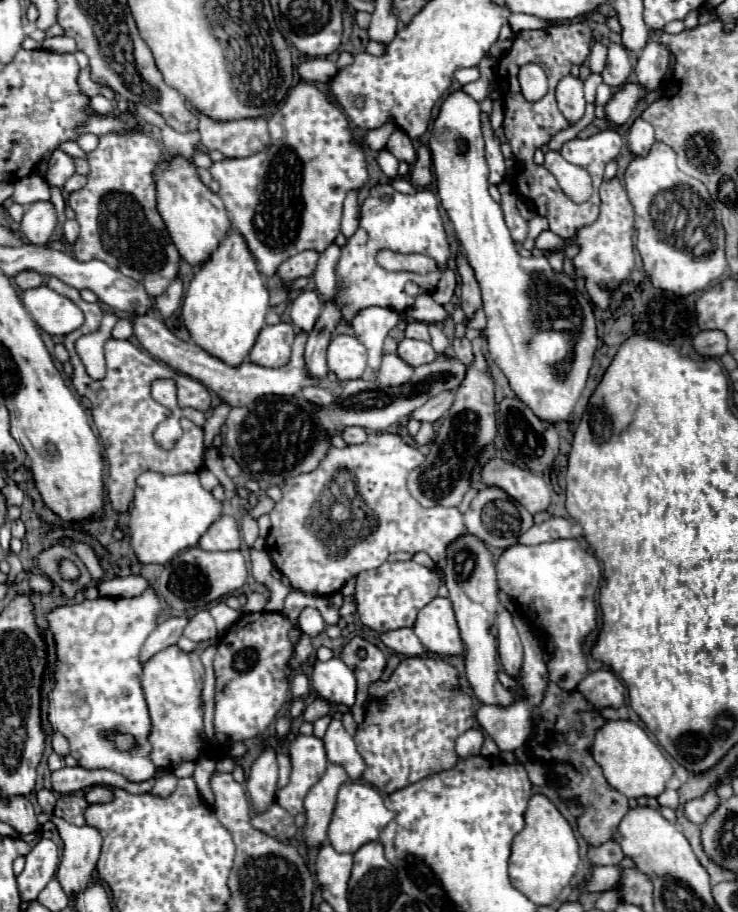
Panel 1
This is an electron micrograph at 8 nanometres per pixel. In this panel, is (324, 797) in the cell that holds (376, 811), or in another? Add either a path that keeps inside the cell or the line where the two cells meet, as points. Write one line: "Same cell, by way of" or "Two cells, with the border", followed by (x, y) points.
Two cells, with the border (326, 842), (327, 831), (336, 807), (338, 792), (341, 788), (341, 785), (344, 785), (347, 782), (347, 779)

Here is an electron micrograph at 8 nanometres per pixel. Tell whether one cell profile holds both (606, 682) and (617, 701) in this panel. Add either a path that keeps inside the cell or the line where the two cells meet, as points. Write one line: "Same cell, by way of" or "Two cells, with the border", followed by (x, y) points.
Same cell, by way of (611, 692)

